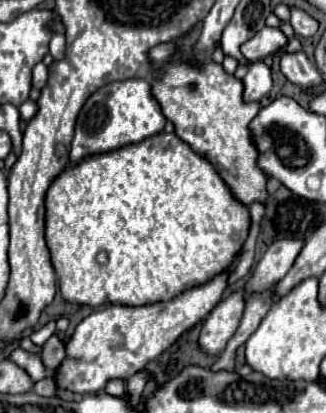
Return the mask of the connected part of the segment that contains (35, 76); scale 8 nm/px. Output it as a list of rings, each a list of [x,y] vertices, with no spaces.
[[[41,61],[33,68],[32,72],[32,89],[29,98],[37,101],[40,97],[42,88],[46,85],[48,79],[48,69]]]

